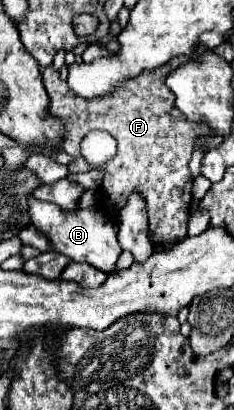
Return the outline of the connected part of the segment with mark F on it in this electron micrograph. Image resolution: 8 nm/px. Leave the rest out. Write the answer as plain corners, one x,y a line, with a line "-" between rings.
183,56
171,58
167,66
161,66
159,72
155,74
141,74
135,78
135,82
127,82
127,86
119,86
115,94
109,94
107,98
97,98
97,102
83,102
77,94
71,94
67,83
61,79
59,72
50,64
43,72
42,79
47,94
49,94
49,112
53,118
59,118
63,122
63,140
57,144
61,150
65,150
69,156
73,156
73,162
69,166
77,166
83,162
79,154
79,142
83,136
91,130
107,130
115,140
117,140
117,156
103,164
103,186
99,188
99,206
105,210
105,214
113,220
117,220
119,210
127,204
127,198
137,192
145,198
147,202
147,214
149,214
149,238
155,250
169,250
177,242
181,242
187,236
187,222
189,222
189,206
191,206
191,172
189,172
189,160
193,152
193,142
197,136
209,136
203,126
195,126
193,122
187,122
183,114
175,108
173,100
175,96
171,90
165,86
165,78
169,76
167,72
177,70
183,66
187,60

